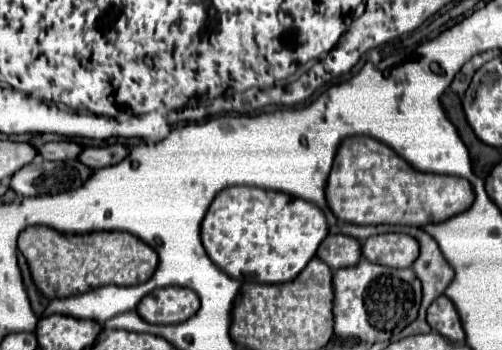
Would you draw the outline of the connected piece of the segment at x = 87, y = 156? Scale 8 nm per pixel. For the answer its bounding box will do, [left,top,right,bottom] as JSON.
[78,144,128,170]

